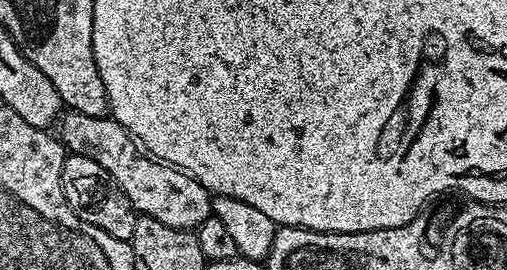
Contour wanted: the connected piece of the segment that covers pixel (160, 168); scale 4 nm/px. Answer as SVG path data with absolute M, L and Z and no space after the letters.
M66 110L59 119L59 138L72 154L91 157L99 161L103 169L123 189L127 201L131 201L134 211L155 217L171 229L193 231L203 221L207 221L213 210L213 200L209 191L199 185L197 179L182 171L150 157L139 146L132 133L123 129L119 121L111 117L87 117L78 111Z

